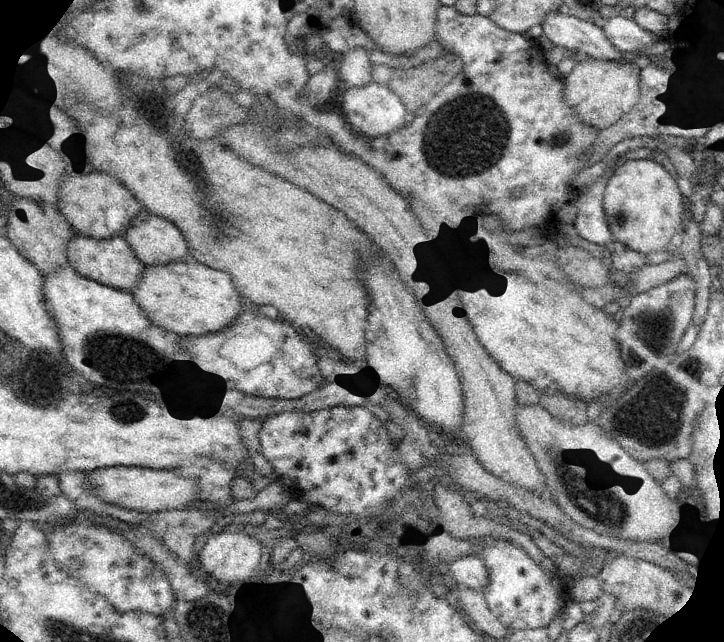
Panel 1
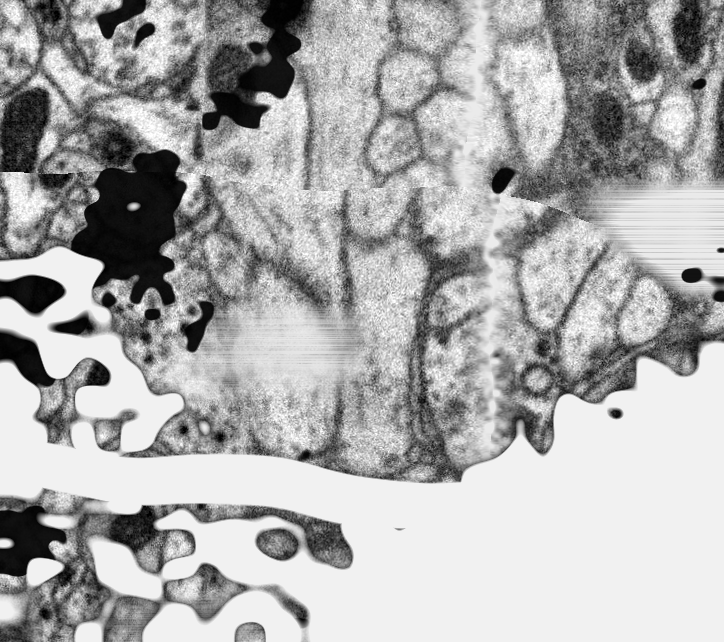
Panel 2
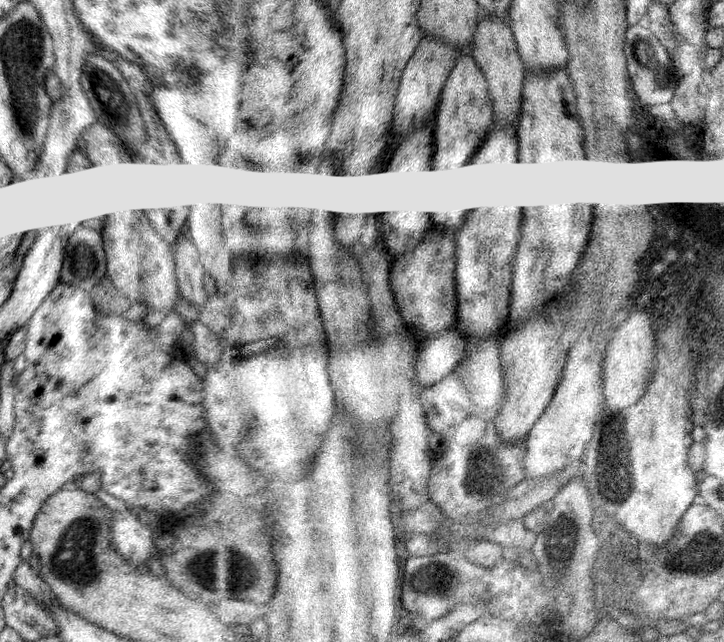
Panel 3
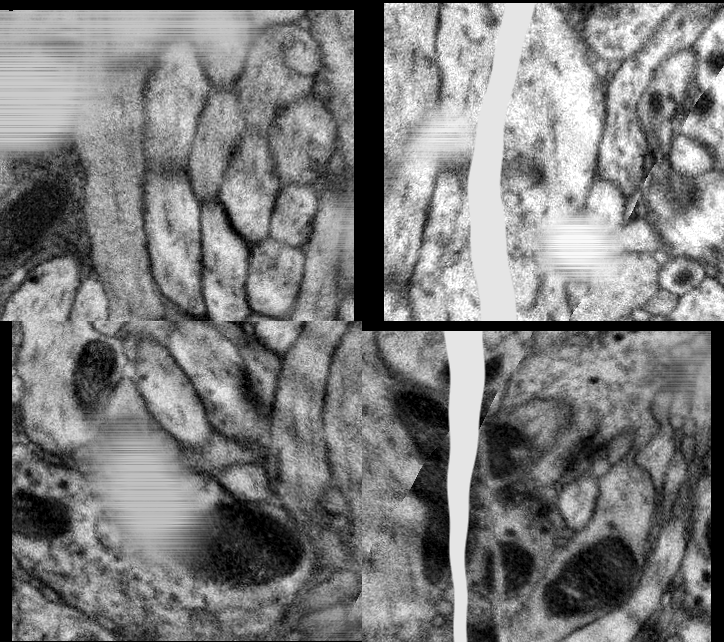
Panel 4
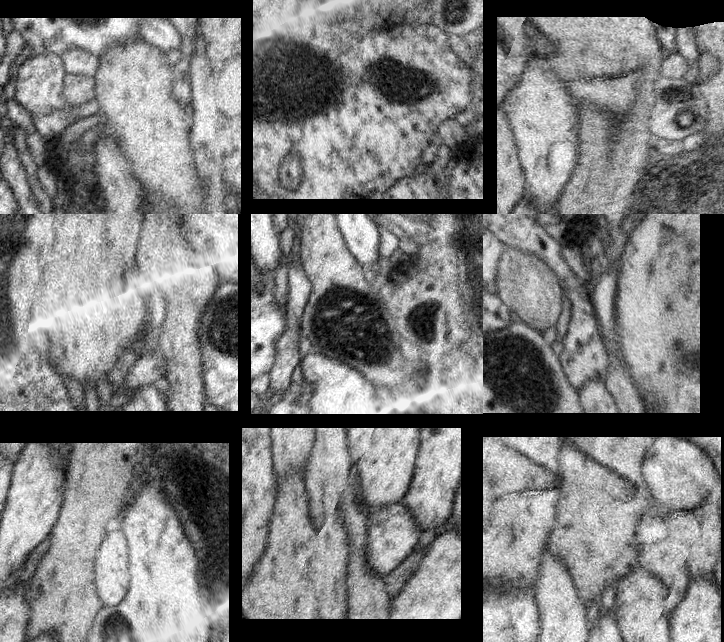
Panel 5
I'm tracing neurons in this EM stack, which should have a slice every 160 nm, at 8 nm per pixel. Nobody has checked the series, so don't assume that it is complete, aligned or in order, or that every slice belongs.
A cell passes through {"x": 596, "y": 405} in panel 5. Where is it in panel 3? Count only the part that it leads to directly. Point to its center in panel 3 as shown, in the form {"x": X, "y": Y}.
{"x": 189, "y": 272}

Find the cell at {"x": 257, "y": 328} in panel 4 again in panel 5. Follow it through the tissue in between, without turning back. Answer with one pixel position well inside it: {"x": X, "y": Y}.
{"x": 394, "y": 537}

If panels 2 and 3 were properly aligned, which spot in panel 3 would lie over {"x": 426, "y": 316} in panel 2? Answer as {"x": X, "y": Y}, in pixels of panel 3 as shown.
{"x": 414, "y": 363}

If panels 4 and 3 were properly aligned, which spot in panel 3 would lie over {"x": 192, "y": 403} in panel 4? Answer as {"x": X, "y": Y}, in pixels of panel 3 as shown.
{"x": 518, "y": 475}

